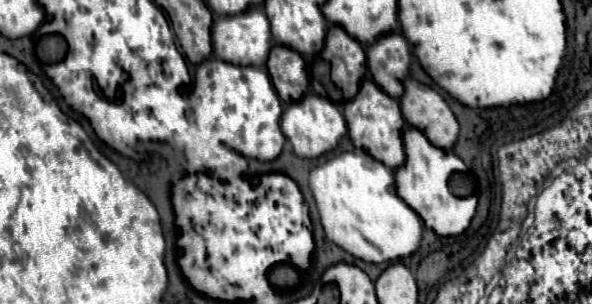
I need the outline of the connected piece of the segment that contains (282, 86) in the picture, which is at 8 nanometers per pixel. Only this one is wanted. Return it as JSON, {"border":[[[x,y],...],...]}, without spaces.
{"border":[[[274,45],[268,53],[266,69],[278,97],[286,105],[298,101],[306,93],[308,89],[306,63],[300,57],[300,53],[294,53],[294,49],[286,49],[284,45]]]}

